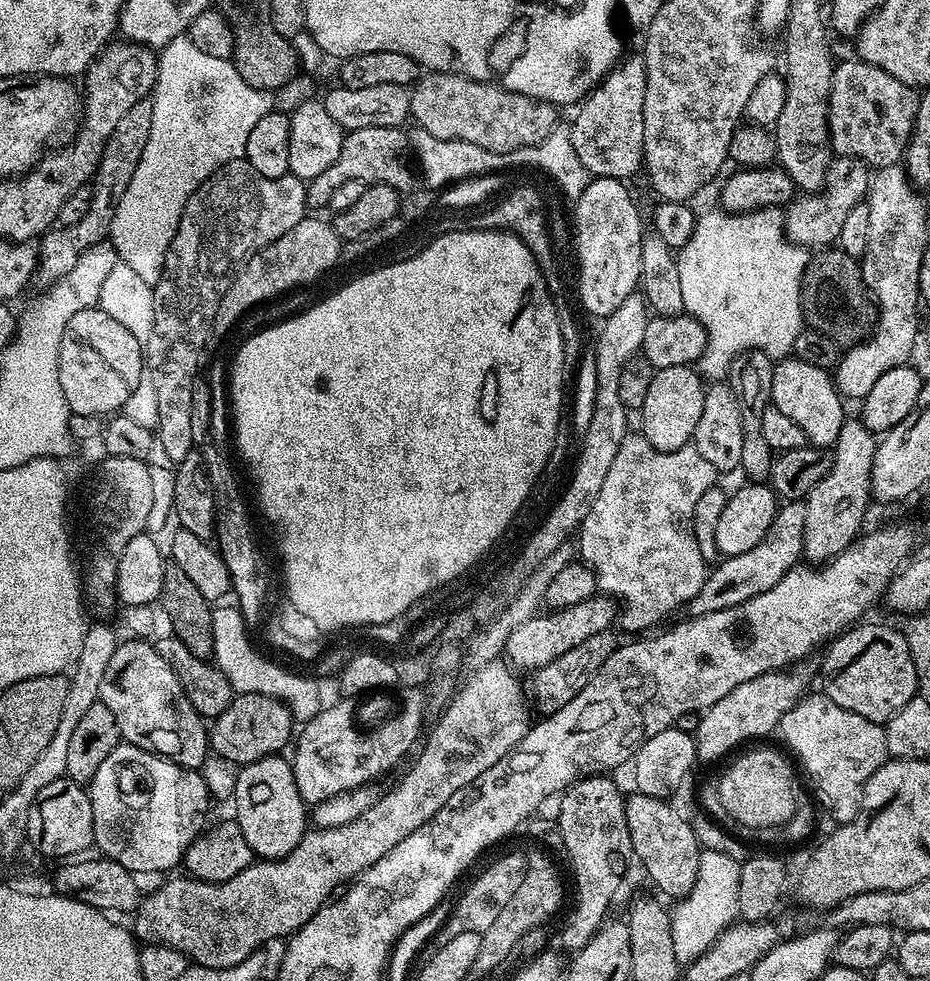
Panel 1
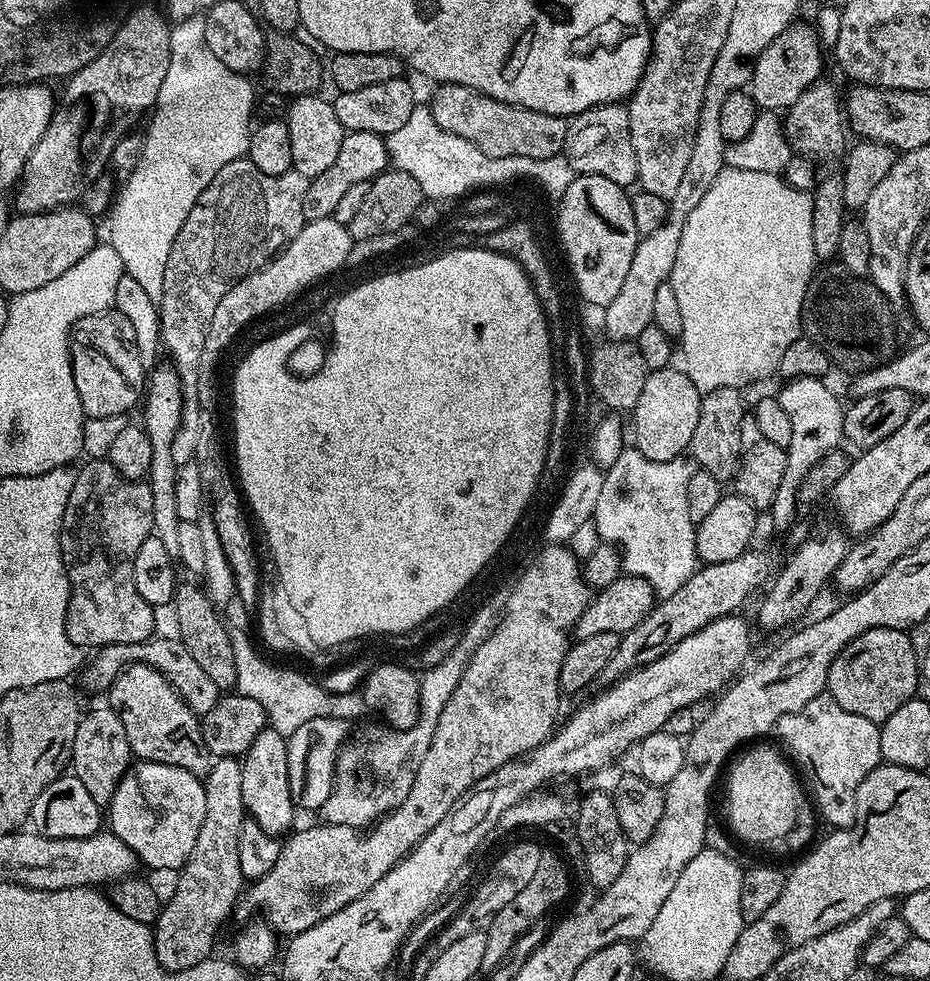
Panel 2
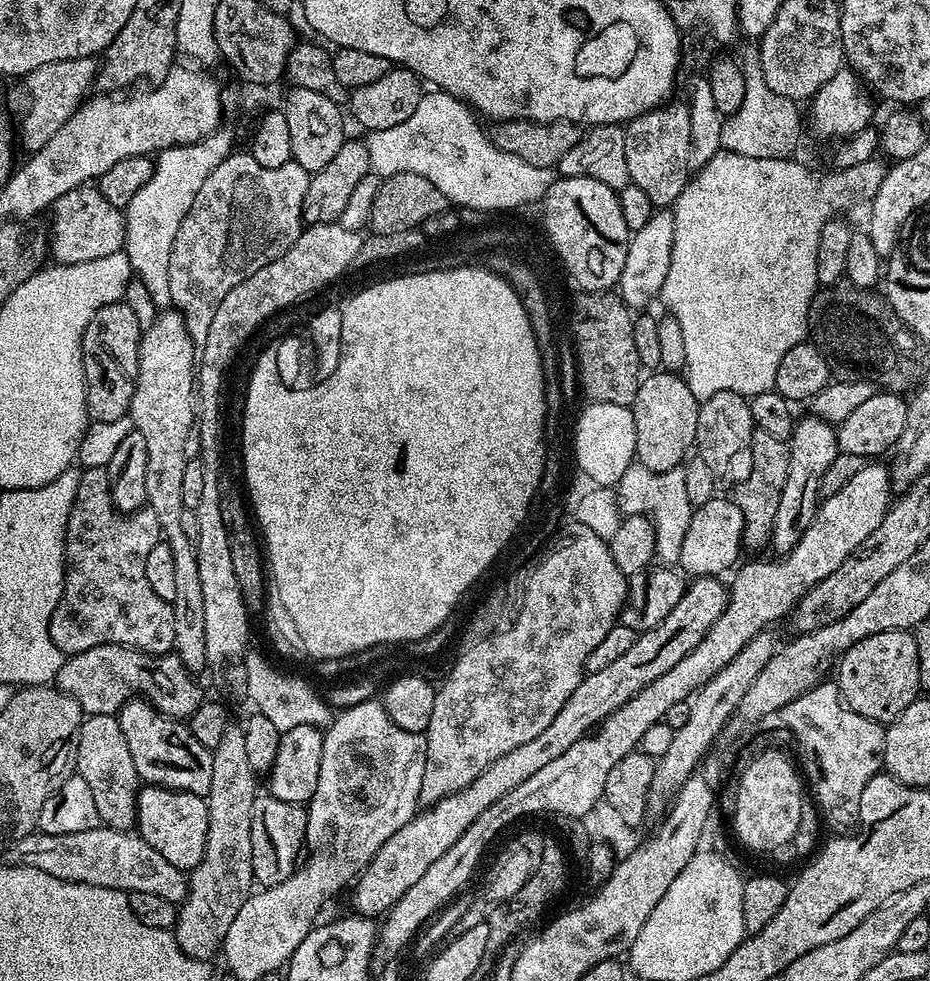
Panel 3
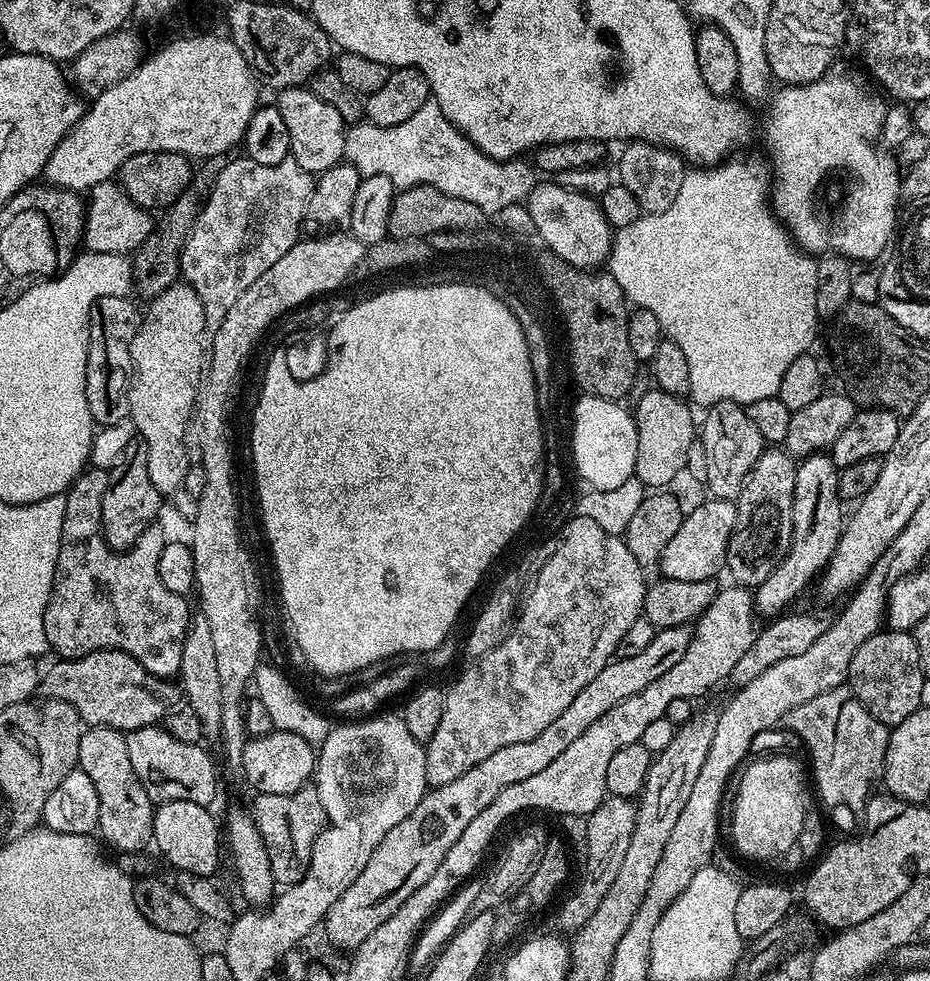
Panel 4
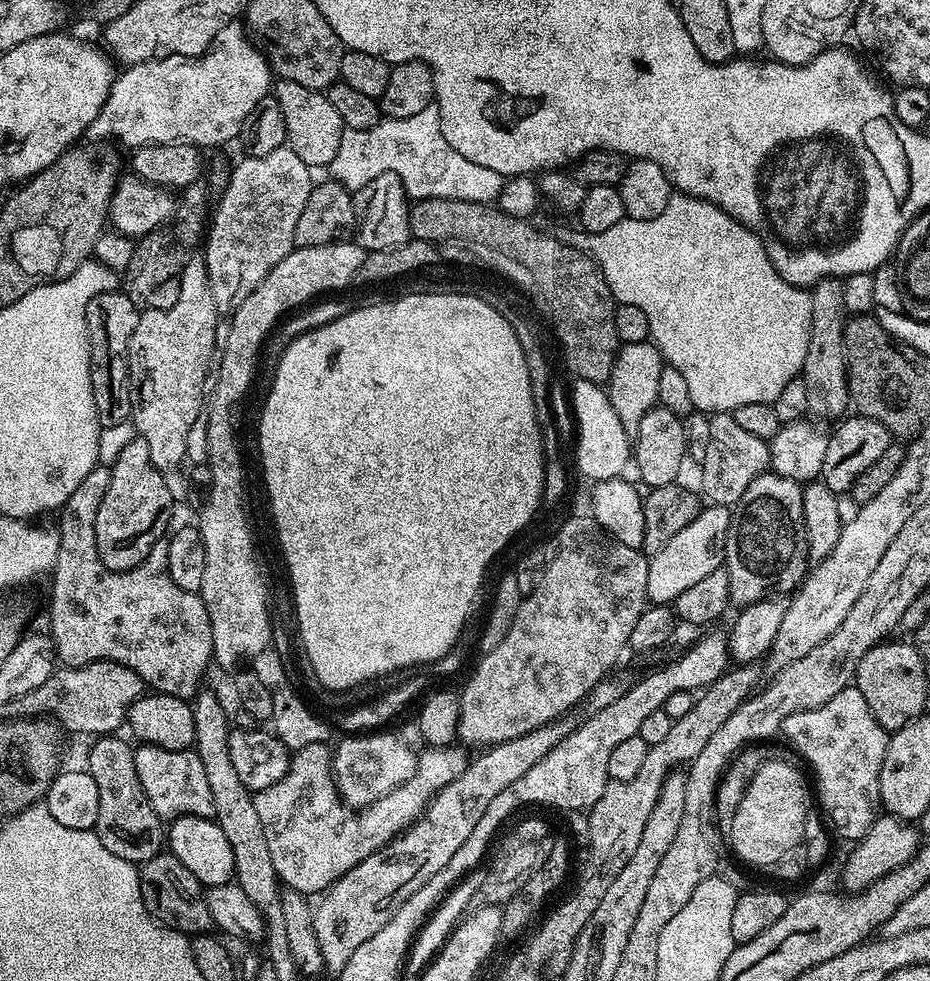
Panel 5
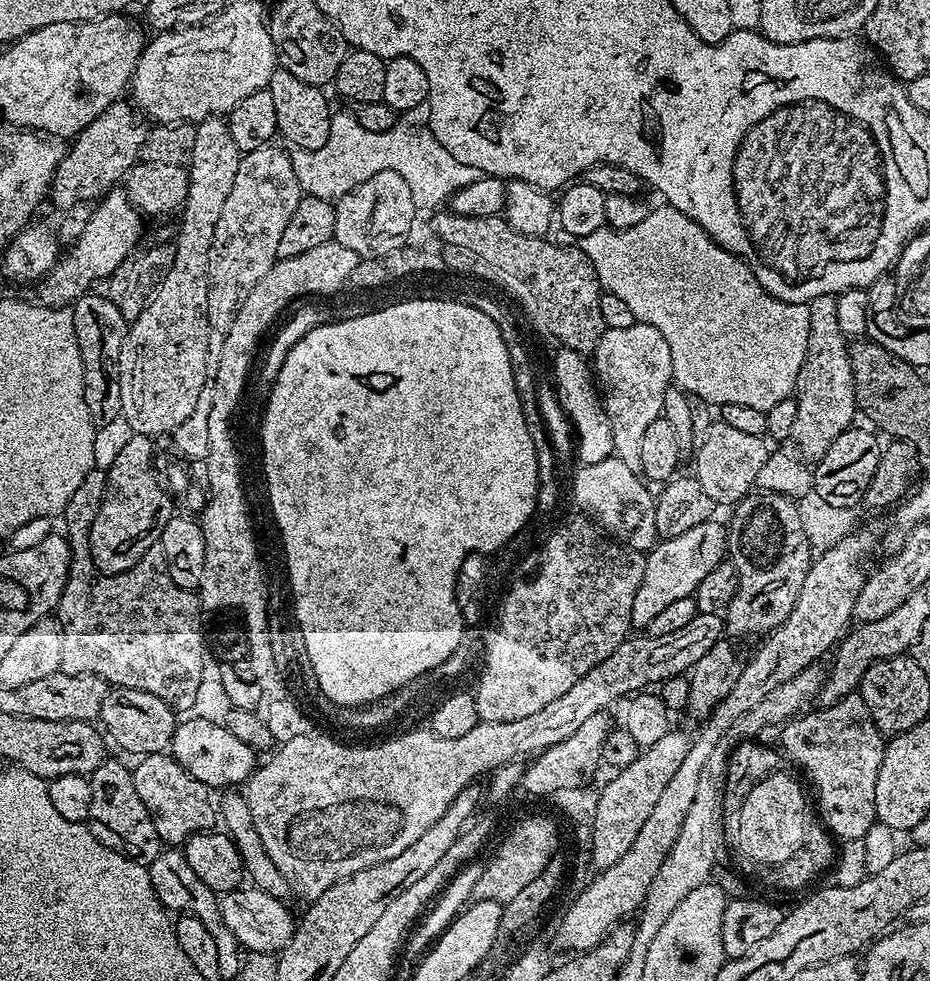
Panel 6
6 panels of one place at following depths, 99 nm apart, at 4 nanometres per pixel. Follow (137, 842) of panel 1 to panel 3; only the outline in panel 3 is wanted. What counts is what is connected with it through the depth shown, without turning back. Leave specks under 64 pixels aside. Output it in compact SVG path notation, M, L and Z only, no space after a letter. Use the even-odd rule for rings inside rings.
M155 786L141 787L136 794L138 834L150 842L150 846L170 862L170 866L178 866L186 874L191 873L202 860L202 850L206 850L207 825L208 801L205 797Z

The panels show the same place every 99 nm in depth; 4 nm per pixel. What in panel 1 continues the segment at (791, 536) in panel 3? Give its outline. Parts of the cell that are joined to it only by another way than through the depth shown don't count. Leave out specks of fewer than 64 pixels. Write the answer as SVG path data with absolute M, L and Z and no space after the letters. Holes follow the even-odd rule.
M785 358L775 365L771 407L788 415L801 428L802 434L806 434L809 445L817 448L835 445L846 419L843 403L829 369L810 366L810 362L795 358Z

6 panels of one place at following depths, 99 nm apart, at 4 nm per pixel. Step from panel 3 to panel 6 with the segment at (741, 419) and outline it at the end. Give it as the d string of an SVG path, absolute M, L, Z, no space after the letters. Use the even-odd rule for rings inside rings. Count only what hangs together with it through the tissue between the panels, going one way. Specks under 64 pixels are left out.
M718 422L710 426L710 434L699 441L696 452L696 471L694 477L702 484L702 490L716 501L717 505L735 506L756 488L756 479L766 466L770 444L763 436L746 434L735 426ZM700 447L700 449L698 449Z

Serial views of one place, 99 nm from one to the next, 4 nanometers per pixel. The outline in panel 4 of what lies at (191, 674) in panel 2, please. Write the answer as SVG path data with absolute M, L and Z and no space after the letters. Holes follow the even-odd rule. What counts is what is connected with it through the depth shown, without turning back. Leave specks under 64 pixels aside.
M98 650L73 660L59 661L60 668L52 668L38 680L38 692L49 700L61 700L74 706L85 725L93 728L113 728L122 733L133 732L139 728L151 728L159 725L177 707L178 688L171 679L150 674L133 656L118 650Z

